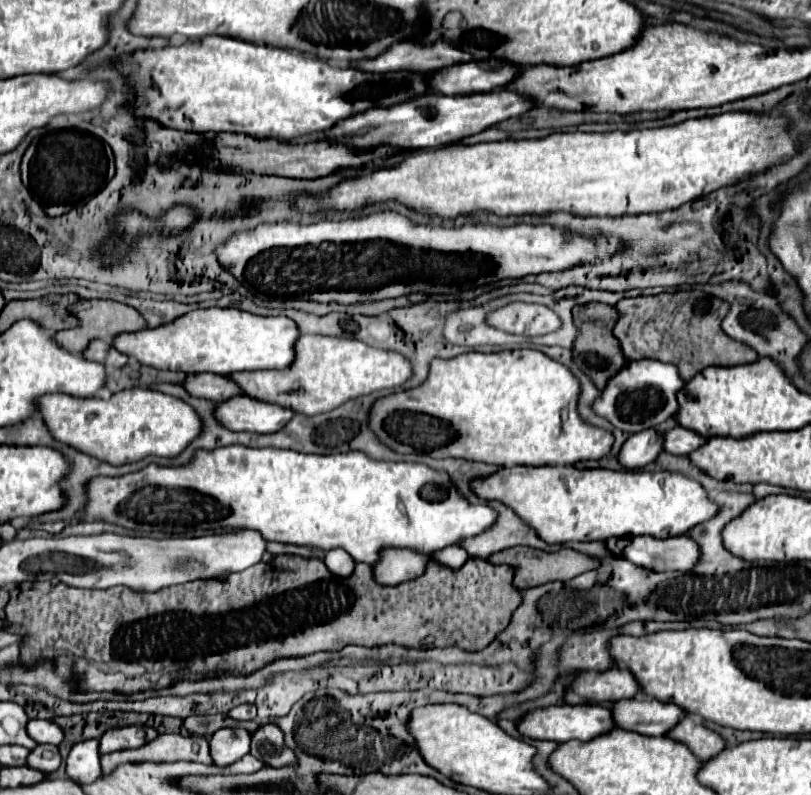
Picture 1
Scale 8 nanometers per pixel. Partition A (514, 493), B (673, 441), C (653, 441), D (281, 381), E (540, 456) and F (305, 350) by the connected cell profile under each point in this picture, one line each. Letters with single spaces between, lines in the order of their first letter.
A
B
C
D F
E

